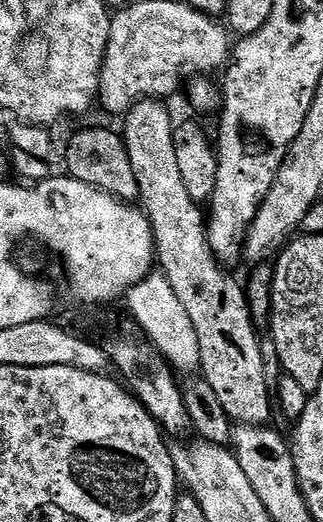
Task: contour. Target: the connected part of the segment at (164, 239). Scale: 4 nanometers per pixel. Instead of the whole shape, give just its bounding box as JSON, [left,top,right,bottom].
[121,99,273,427]

